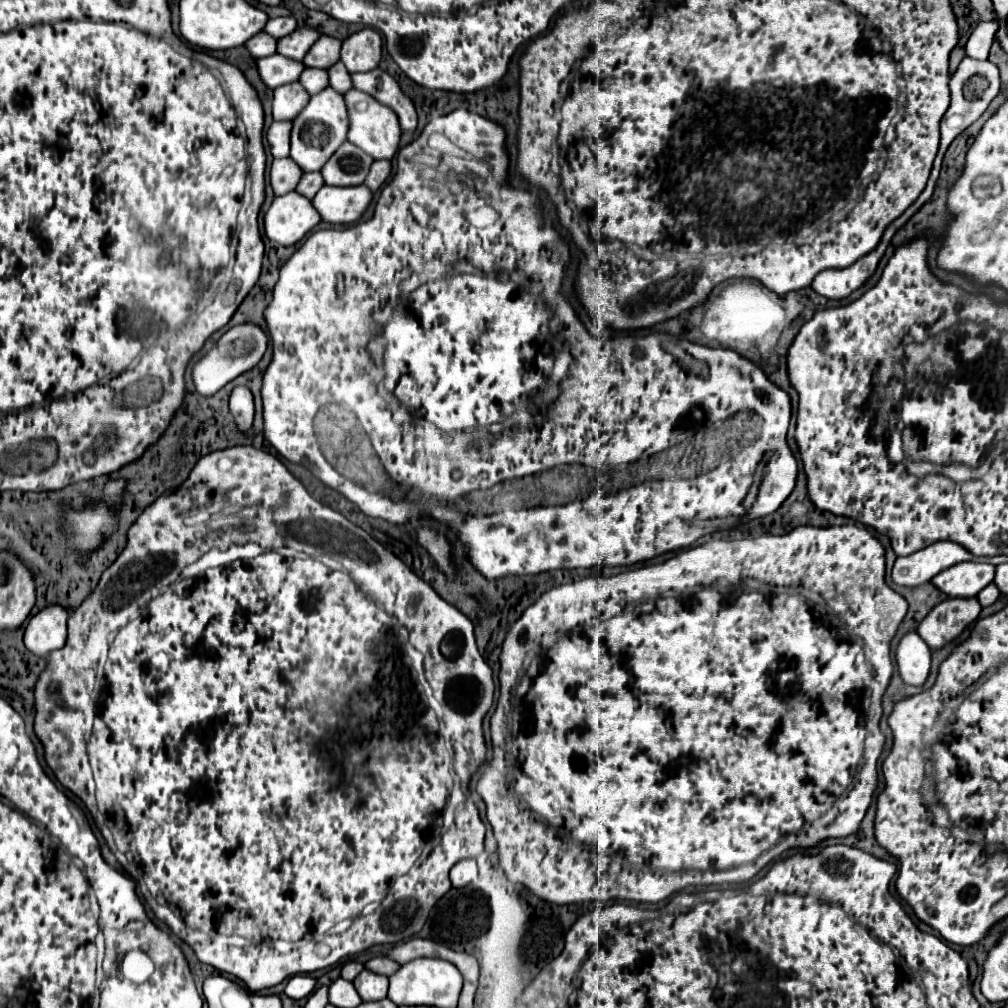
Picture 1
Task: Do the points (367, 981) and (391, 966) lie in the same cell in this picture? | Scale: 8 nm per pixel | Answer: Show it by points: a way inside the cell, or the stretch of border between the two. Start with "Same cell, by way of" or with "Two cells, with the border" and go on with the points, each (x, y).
Two cells, with the border (365, 967), (369, 971), (375, 972), (376, 974), (381, 974), (389, 977)

